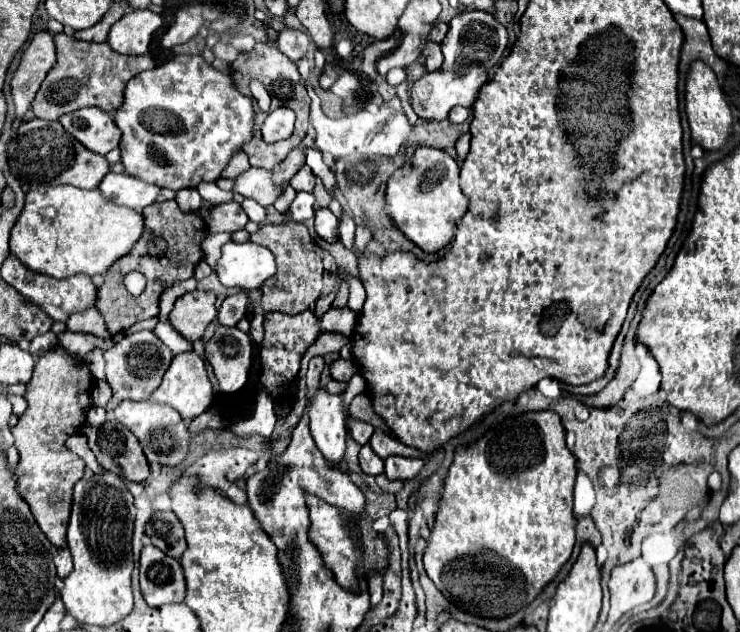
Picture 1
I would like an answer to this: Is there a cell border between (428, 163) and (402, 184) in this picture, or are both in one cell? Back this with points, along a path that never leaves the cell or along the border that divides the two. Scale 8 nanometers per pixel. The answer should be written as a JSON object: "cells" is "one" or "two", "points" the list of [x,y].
{"cells":"one","points":[[415,174]]}

